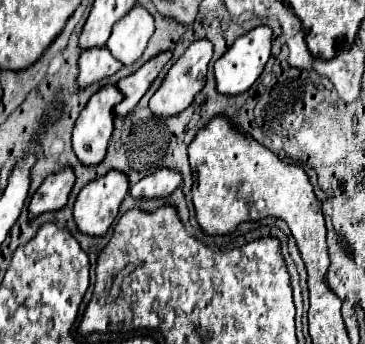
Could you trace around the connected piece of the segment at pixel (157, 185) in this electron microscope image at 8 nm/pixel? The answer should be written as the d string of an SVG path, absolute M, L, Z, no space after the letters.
M158 169L152 175L146 175L136 185L130 187L134 199L160 199L168 197L182 183L180 173L172 169Z

